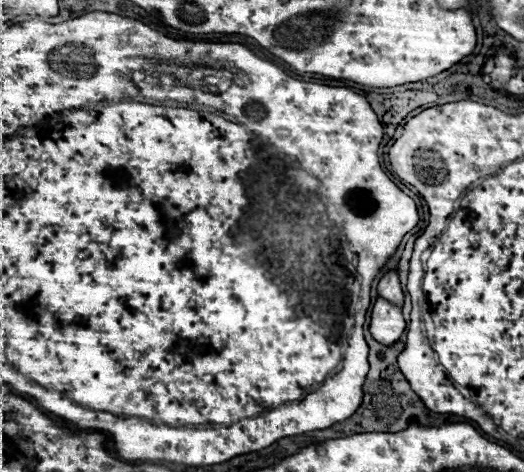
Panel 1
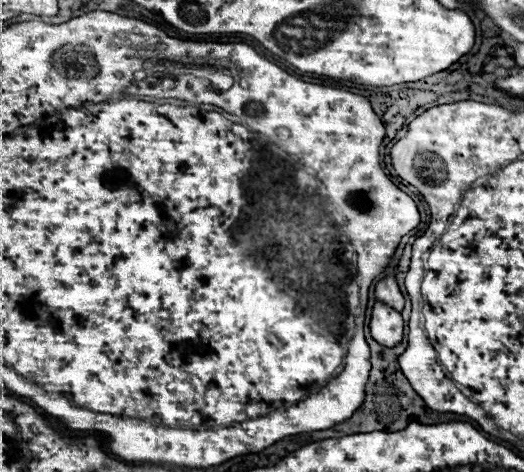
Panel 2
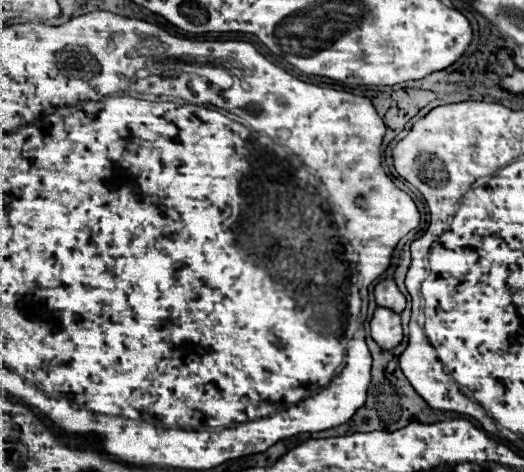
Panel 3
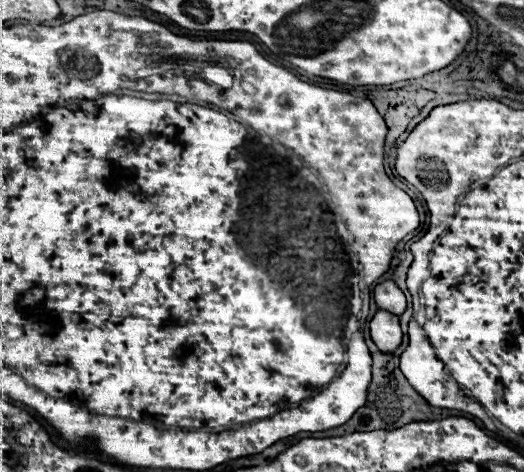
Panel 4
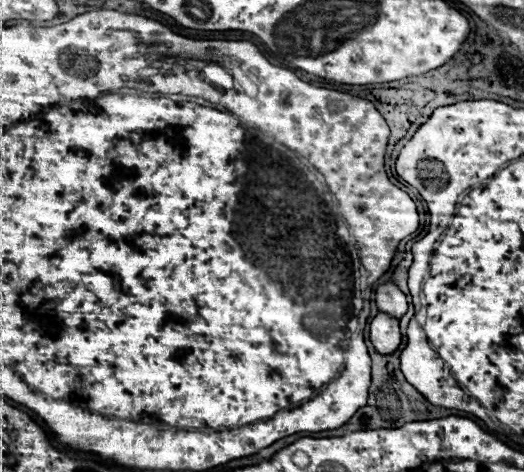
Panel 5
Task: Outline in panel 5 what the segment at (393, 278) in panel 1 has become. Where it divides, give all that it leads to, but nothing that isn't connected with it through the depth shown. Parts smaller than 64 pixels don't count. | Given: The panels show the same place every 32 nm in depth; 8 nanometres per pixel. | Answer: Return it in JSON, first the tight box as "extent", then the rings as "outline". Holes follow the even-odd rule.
{"extent":[376,282,408,318],"outline":[[[386,282],[376,288],[376,306],[380,312],[392,316],[392,318],[402,318],[408,310],[408,302],[404,292],[392,282]]]}

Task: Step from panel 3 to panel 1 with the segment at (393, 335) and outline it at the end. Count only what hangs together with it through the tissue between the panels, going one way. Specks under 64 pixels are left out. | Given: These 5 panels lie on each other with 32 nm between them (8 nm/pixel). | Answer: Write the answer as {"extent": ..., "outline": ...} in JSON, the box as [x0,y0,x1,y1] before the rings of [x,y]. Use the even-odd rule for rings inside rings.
{"extent":[370,298,406,346],"outline":[[[378,298],[370,316],[370,332],[374,340],[378,340],[384,346],[392,346],[400,340],[404,328],[406,328],[406,322],[404,322],[402,310]]]}

